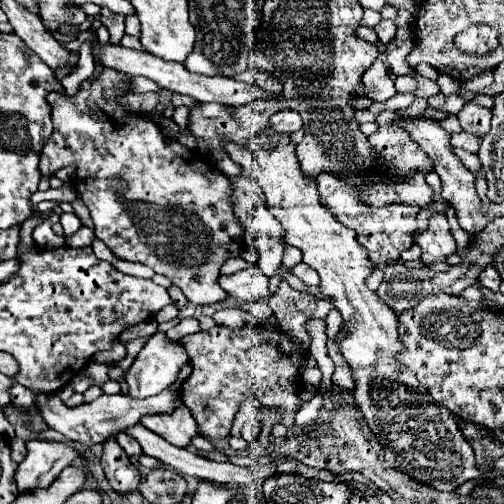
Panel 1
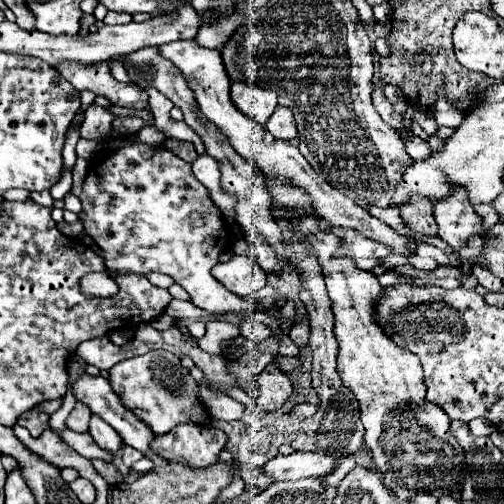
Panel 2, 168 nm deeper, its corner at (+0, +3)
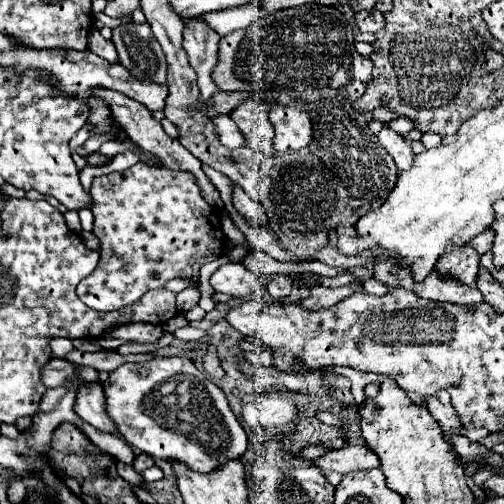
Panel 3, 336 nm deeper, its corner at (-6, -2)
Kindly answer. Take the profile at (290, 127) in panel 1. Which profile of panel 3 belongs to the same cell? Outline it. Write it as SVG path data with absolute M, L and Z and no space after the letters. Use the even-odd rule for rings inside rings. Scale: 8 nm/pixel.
M277 105L269 113L269 121L275 129L273 149L275 153L291 153L311 143L311 117L303 109Z

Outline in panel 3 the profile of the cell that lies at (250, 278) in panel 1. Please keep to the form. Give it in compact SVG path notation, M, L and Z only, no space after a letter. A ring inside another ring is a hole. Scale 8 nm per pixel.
M243 263L221 265L209 277L209 283L215 291L225 293L229 297L249 297L261 285L261 281Z

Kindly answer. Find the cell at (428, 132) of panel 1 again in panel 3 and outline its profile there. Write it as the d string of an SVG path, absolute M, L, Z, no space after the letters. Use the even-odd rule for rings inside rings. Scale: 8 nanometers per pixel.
M457 247L451 255L443 255L439 259L437 267L441 277L451 277L455 281L461 281L469 287L475 287L475 275L479 271L479 255L473 247Z

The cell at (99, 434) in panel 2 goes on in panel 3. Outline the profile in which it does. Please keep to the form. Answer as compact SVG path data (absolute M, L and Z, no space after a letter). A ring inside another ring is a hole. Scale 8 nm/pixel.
M99 381L85 383L77 391L75 413L99 431L117 433L115 423L111 423L111 419L107 419L107 411L103 411L103 403L105 403L105 395L103 395L103 389L101 389L101 383Z

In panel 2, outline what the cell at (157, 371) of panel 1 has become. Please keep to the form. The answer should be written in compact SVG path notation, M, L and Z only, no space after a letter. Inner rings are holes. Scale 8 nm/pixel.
M153 350L143 356L119 362L109 370L109 380L125 408L139 416L155 434L165 434L173 430L177 422L195 422L205 426L211 424L211 420L205 416L203 406L197 400L199 396L197 382L181 366L179 358L165 350Z

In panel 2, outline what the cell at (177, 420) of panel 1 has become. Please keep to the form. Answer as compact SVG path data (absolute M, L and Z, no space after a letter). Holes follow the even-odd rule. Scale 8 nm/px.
M177 424L169 434L159 434L153 440L157 454L169 462L189 462L195 468L217 462L227 436L211 426Z

